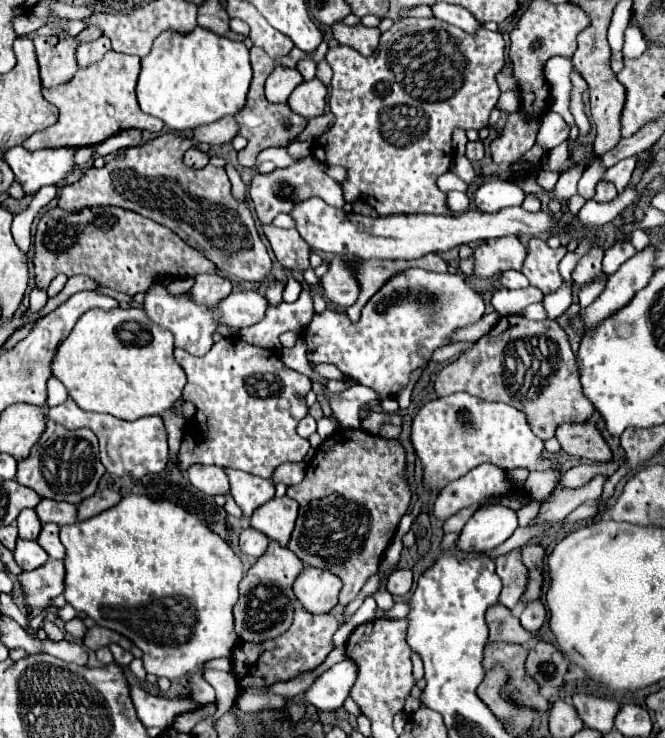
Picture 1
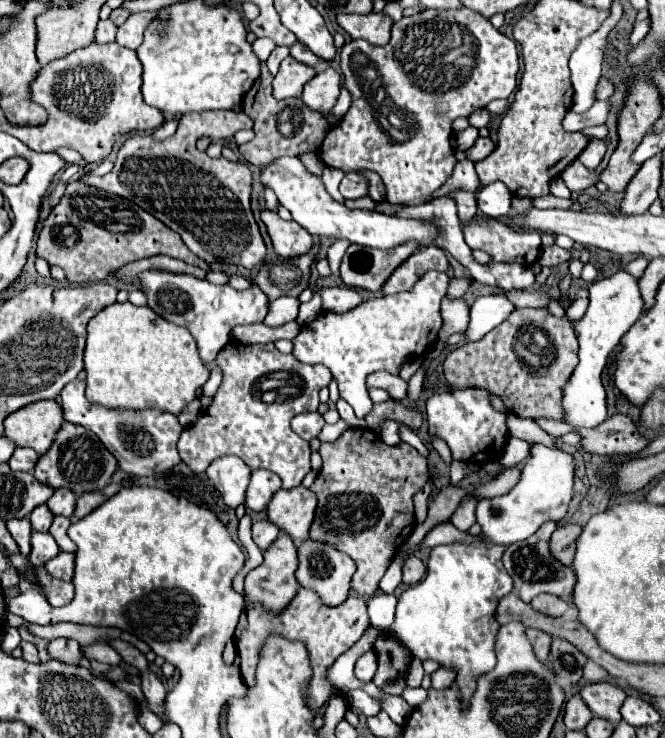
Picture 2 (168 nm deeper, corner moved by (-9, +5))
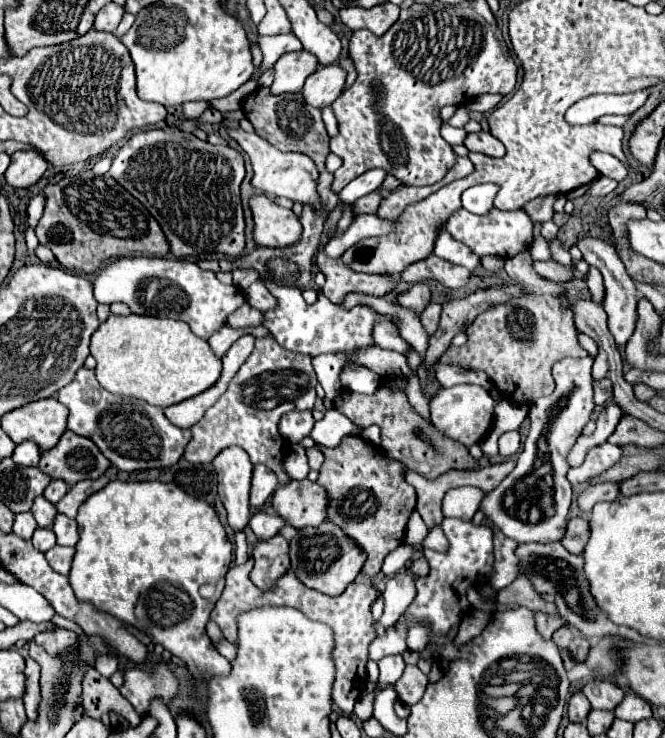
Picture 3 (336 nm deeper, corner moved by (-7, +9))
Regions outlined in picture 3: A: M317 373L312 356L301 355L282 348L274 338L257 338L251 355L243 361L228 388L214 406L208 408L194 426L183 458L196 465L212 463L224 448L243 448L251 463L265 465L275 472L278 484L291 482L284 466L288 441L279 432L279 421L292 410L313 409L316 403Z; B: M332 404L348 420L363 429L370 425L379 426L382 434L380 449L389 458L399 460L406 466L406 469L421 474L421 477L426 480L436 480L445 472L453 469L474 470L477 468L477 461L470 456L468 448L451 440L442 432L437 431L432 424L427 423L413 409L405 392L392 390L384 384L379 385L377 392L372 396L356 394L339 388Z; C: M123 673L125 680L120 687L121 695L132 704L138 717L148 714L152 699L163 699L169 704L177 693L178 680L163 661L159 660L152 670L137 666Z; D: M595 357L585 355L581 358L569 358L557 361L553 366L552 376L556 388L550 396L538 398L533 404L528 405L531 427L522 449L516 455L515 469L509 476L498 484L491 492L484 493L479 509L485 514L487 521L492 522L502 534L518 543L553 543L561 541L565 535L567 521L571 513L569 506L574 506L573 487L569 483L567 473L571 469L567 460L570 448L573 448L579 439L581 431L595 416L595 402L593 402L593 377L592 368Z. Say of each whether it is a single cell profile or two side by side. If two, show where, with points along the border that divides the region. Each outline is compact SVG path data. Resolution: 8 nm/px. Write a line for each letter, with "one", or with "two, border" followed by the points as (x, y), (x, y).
A: one
B: one
C: one
D: one

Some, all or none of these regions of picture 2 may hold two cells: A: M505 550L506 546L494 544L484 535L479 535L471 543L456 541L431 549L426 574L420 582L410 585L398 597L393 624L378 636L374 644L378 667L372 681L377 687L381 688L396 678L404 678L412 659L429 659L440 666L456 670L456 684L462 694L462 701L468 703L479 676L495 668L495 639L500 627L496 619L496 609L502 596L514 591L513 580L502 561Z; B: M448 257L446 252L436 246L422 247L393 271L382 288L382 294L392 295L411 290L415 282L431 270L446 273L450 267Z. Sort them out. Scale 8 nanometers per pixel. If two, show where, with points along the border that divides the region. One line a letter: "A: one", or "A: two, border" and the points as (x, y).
A: two, border (389, 630), (402, 644), (414, 658)
B: one

